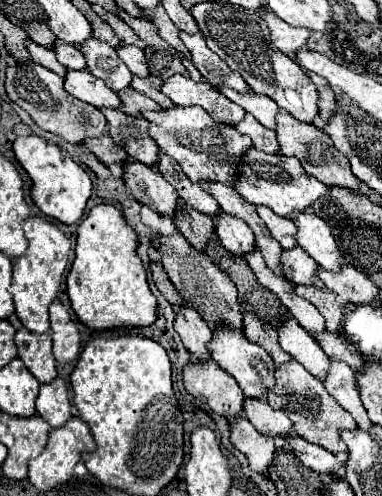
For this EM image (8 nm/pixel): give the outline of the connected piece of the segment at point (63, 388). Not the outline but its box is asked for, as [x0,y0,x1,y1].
[35,377,71,427]

